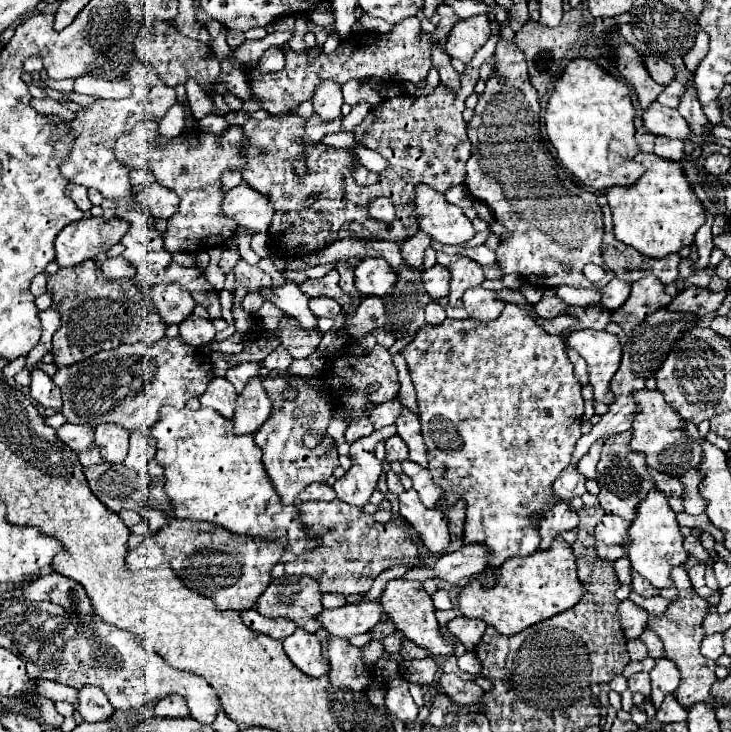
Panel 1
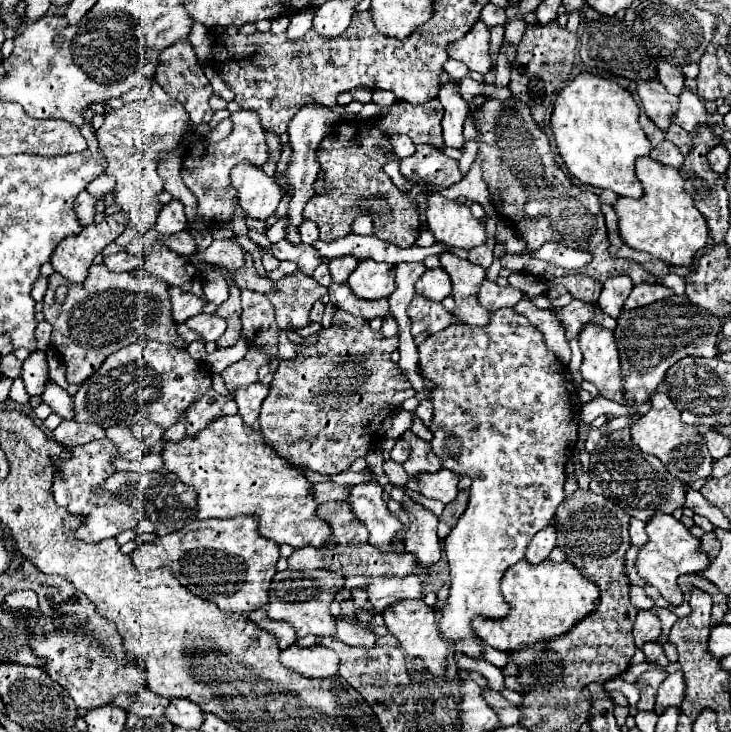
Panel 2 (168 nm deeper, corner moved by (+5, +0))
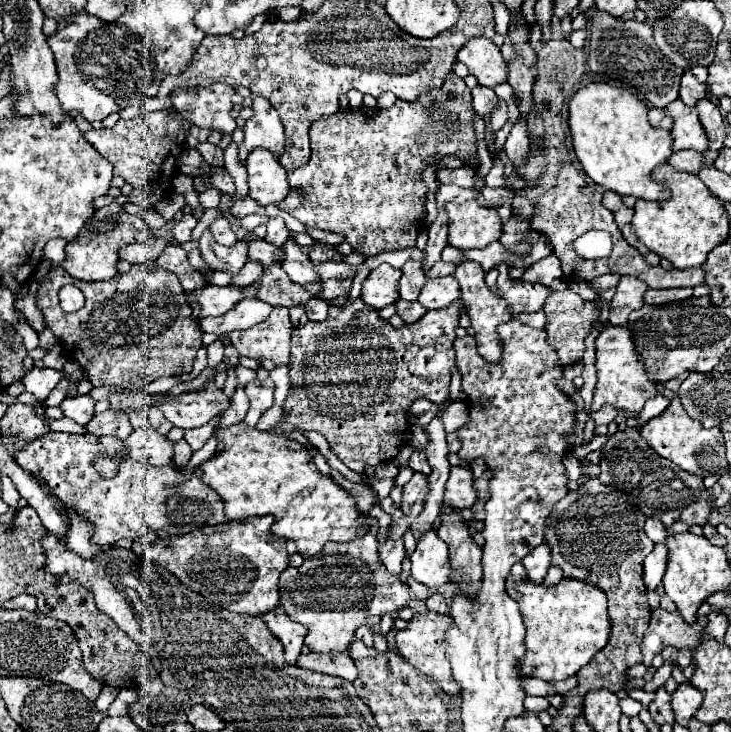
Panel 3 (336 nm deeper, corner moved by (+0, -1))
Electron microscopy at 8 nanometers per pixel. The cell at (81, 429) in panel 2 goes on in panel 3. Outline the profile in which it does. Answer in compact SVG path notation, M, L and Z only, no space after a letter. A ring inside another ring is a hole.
M103 411L99 415L93 415L93 419L87 423L87 433L91 435L111 435L111 437L117 437L117 439L127 439L129 433L131 433L131 425L129 425L129 419L125 413L119 413L119 411Z

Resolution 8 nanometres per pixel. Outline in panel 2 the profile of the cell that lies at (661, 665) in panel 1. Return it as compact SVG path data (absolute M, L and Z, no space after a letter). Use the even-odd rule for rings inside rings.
M672 672L666 676L666 680L662 682L660 690L658 690L658 698L656 698L656 714L664 714L670 706L678 708L682 704L686 696L686 682L682 672Z

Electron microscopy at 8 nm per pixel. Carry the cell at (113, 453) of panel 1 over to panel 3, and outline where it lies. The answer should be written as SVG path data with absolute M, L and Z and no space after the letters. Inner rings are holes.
M153 427L133 429L133 433L125 439L125 453L135 461L163 467L173 461L173 443L159 435Z

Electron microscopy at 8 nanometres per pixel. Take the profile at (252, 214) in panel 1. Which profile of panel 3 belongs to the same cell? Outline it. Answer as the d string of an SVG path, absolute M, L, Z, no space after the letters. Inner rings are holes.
M255 149L247 161L249 175L249 197L259 205L279 205L291 191L287 171L267 149Z

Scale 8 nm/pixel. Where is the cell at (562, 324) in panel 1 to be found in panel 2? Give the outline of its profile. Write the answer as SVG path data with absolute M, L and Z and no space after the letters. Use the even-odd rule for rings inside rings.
M522 300L514 306L514 310L526 318L532 320L534 326L540 328L540 332L546 336L546 346L550 346L550 350L564 362L570 362L570 346L568 340L564 336L564 328L558 322L558 318L554 316L552 310L540 310L536 308L530 300Z

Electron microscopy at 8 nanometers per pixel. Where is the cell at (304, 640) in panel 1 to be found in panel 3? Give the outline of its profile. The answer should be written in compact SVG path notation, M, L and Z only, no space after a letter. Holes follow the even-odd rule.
M301 653L297 659L297 667L311 669L325 675L335 675L347 681L355 681L357 667L351 661L347 653L331 653L331 655L319 655L319 653Z

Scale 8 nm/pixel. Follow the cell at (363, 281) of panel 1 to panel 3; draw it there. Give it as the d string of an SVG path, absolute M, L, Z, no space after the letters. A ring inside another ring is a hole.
M387 263L373 269L361 287L361 299L373 307L383 309L385 305L391 305L399 299L399 279L401 269L395 269Z

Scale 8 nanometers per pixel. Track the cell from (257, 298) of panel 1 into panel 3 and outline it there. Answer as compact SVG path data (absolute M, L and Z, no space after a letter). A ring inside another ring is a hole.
M273 307L271 315L245 329L245 331L233 331L233 347L239 351L239 355L251 357L251 359L269 359L275 365L289 365L289 343L291 343L291 321L289 321L289 309Z

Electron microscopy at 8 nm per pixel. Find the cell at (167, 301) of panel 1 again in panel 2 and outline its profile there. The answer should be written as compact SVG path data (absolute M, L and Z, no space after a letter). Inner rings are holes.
M170 288L170 300L172 300L172 314L176 322L186 322L188 318L200 314L208 304L206 300L190 292L182 292L180 288Z

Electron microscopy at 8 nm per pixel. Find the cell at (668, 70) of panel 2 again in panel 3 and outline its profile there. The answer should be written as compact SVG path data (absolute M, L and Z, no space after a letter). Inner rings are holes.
M685 69L683 71L683 77L681 77L681 89L679 89L679 97L683 99L683 103L685 105L695 105L699 99L703 99L705 97L705 85L703 83L699 83L697 79L695 79L695 75L689 71L689 69Z

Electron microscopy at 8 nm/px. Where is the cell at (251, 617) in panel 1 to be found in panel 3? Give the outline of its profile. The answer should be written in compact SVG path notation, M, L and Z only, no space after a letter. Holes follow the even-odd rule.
M277 607L277 609L269 611L269 613L263 613L261 619L271 629L271 633L283 643L283 647L285 647L285 659L295 665L295 661L297 661L297 657L301 653L307 629L303 625L291 621L281 607Z

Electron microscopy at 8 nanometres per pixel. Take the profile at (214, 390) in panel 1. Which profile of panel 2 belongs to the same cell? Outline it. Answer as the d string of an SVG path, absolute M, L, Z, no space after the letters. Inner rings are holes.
M210 388L210 392L206 392L206 396L198 400L198 404L194 404L194 408L190 408L190 412L186 414L186 436L192 438L200 430L204 430L212 420L236 412L238 408L234 396L222 396Z

